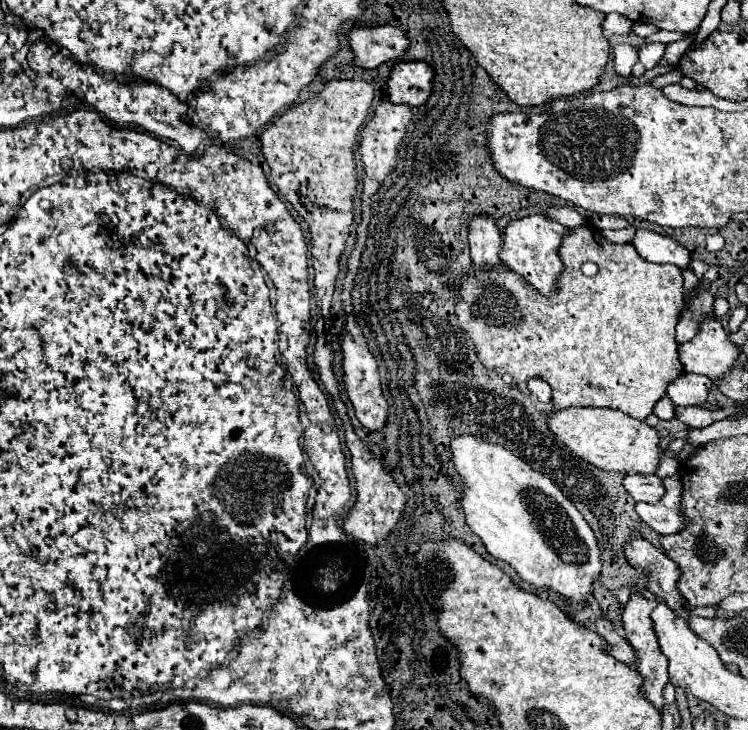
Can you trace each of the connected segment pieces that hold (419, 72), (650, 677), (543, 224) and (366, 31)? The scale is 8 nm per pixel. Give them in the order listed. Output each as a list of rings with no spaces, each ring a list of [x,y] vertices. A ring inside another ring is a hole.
[[[401,61],[393,65],[387,79],[387,99],[403,105],[423,105],[431,95],[433,69],[423,61]]]
[[[631,595],[629,603],[625,605],[623,613],[621,613],[621,621],[623,621],[623,629],[625,629],[625,639],[629,641],[629,645],[635,649],[639,661],[635,665],[635,671],[643,677],[643,683],[639,687],[641,695],[653,705],[659,707],[659,711],[663,711],[665,707],[665,697],[663,697],[663,687],[669,681],[667,679],[667,657],[659,651],[659,643],[655,641],[655,631],[651,627],[649,621],[649,613],[651,613],[651,603],[647,603],[647,599],[643,599],[641,595]]]
[[[529,215],[511,221],[501,239],[501,249],[499,249],[499,259],[511,267],[515,273],[523,275],[533,287],[537,287],[543,295],[553,293],[557,277],[561,273],[561,259],[559,259],[559,243],[563,235],[567,233],[567,227],[543,217],[543,215]]]
[[[355,27],[347,33],[353,65],[375,69],[389,59],[399,59],[409,47],[407,35],[399,27]]]

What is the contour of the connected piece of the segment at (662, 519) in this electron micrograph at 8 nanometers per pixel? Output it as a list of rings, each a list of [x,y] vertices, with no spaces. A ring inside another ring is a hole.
[[[677,475],[663,477],[663,485],[665,485],[665,495],[663,499],[659,499],[659,503],[655,505],[637,503],[635,505],[637,515],[661,535],[683,529],[683,517],[679,515],[679,499],[681,499],[683,489],[681,489],[679,477]]]

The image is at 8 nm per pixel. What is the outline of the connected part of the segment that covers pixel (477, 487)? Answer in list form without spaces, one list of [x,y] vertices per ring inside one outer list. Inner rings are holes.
[[[459,435],[451,439],[449,447],[453,467],[463,481],[461,507],[465,513],[465,521],[471,531],[483,541],[487,551],[493,557],[509,563],[523,581],[531,583],[537,589],[545,587],[579,603],[591,601],[593,581],[601,573],[601,553],[591,527],[575,509],[575,505],[563,495],[563,491],[547,475],[531,469],[531,465],[513,455],[509,449],[497,443],[489,443],[487,439],[475,435]]]

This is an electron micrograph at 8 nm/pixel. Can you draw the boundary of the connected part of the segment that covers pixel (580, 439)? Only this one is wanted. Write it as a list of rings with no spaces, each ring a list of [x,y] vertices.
[[[567,407],[551,409],[547,415],[547,427],[557,441],[567,445],[577,457],[605,471],[641,473],[653,475],[661,457],[659,435],[645,421],[631,419],[623,411],[615,409],[591,409],[591,407]]]

